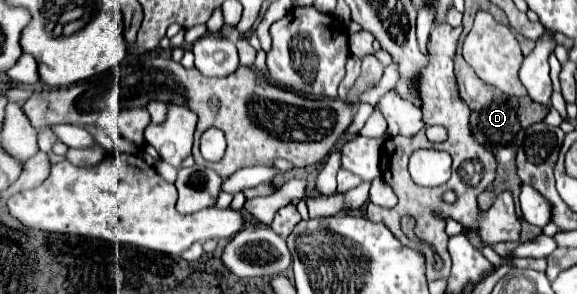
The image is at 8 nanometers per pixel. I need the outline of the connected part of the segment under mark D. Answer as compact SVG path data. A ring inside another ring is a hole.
M461 52L455 56L455 76L457 76L457 84L459 84L459 94L461 98L467 102L467 106L471 108L471 116L469 116L469 124L471 124L471 130L473 130L473 136L477 138L477 142L481 146L485 146L497 160L497 178L493 182L493 186L487 188L487 192L482 192L479 196L479 208L481 210L487 210L493 204L493 196L497 196L499 192L503 190L509 190L511 192L515 209L519 219L522 222L522 230L520 239L517 242L509 242L509 244L497 244L495 246L495 252L501 254L503 258L505 256L511 256L513 250L523 244L523 242L529 242L529 240L535 240L537 236L541 236L541 228L528 224L522 217L519 204L519 195L521 192L521 178L517 176L517 166L515 166L515 156L517 156L517 150L519 150L519 144L521 144L521 136L525 134L525 130L535 124L535 122L543 122L543 118L547 116L549 112L549 106L543 106L543 104L537 104L533 102L529 96L521 96L521 98L513 98L513 96L507 96L503 94L501 90L481 82L481 78L477 78L477 74L473 72L473 68L465 62L465 58L461 56Z

